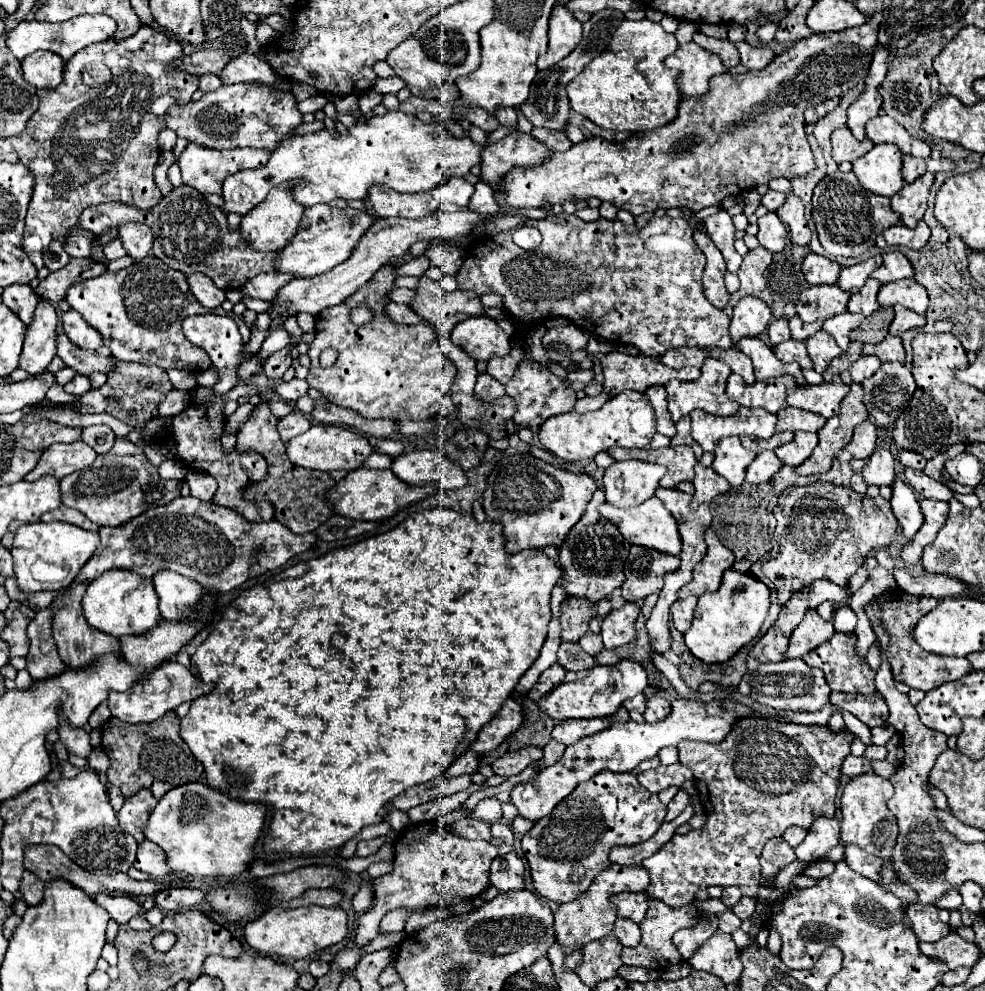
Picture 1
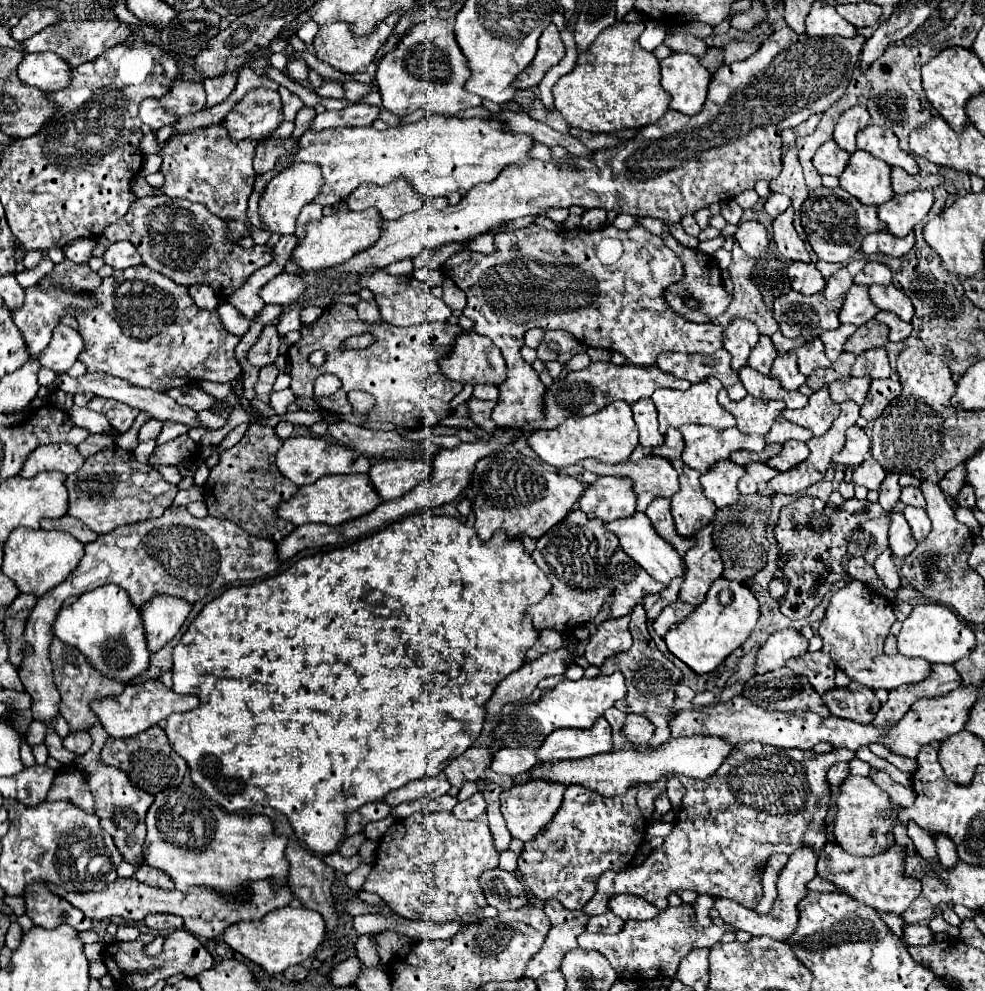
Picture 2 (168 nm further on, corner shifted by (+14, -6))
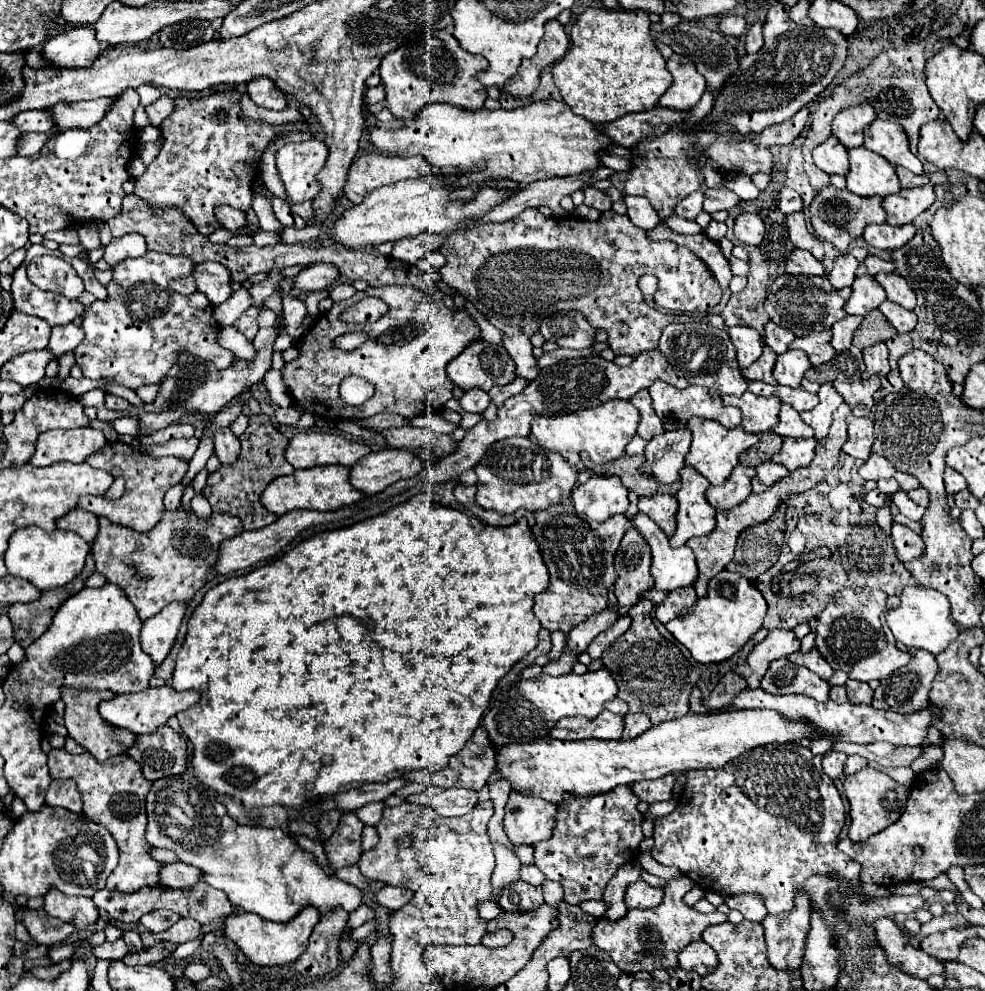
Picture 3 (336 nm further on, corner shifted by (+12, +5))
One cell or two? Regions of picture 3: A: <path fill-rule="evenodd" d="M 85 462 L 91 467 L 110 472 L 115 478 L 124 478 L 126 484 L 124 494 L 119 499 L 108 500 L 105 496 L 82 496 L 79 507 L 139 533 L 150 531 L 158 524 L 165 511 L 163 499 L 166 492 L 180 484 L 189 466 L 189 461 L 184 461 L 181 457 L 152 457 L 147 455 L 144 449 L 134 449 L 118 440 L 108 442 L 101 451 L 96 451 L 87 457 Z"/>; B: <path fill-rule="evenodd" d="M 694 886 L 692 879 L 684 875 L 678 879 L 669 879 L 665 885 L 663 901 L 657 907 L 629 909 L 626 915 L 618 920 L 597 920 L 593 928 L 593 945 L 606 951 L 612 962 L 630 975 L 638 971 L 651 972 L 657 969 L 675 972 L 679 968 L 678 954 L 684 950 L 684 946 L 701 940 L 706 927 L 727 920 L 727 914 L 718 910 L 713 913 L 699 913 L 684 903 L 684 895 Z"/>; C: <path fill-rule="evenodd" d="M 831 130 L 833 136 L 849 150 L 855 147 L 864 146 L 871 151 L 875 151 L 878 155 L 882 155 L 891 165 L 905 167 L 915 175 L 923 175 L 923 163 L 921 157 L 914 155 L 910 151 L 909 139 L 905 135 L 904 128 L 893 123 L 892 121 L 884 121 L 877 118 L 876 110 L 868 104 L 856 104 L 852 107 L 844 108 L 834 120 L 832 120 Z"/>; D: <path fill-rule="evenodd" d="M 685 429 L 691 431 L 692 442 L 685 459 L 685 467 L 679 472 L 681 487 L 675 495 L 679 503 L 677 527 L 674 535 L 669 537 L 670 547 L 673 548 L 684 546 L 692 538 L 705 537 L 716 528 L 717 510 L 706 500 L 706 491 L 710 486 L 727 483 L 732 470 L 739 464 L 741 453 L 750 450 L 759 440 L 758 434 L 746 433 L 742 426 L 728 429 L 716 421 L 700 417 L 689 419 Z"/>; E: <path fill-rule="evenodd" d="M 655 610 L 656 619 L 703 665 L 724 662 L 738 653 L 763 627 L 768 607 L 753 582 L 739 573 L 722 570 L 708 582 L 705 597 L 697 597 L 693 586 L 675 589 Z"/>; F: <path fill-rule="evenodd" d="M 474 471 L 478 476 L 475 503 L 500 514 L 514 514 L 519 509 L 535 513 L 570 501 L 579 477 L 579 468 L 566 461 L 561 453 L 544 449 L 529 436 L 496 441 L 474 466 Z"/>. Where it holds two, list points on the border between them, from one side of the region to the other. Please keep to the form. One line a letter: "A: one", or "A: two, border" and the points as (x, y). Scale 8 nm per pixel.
A: one
B: one
C: two, border (876, 117), (862, 132), (863, 145)
D: two, border (685, 466), (693, 467), (710, 485)
E: two, border (698, 597), (682, 614), (664, 623)
F: one

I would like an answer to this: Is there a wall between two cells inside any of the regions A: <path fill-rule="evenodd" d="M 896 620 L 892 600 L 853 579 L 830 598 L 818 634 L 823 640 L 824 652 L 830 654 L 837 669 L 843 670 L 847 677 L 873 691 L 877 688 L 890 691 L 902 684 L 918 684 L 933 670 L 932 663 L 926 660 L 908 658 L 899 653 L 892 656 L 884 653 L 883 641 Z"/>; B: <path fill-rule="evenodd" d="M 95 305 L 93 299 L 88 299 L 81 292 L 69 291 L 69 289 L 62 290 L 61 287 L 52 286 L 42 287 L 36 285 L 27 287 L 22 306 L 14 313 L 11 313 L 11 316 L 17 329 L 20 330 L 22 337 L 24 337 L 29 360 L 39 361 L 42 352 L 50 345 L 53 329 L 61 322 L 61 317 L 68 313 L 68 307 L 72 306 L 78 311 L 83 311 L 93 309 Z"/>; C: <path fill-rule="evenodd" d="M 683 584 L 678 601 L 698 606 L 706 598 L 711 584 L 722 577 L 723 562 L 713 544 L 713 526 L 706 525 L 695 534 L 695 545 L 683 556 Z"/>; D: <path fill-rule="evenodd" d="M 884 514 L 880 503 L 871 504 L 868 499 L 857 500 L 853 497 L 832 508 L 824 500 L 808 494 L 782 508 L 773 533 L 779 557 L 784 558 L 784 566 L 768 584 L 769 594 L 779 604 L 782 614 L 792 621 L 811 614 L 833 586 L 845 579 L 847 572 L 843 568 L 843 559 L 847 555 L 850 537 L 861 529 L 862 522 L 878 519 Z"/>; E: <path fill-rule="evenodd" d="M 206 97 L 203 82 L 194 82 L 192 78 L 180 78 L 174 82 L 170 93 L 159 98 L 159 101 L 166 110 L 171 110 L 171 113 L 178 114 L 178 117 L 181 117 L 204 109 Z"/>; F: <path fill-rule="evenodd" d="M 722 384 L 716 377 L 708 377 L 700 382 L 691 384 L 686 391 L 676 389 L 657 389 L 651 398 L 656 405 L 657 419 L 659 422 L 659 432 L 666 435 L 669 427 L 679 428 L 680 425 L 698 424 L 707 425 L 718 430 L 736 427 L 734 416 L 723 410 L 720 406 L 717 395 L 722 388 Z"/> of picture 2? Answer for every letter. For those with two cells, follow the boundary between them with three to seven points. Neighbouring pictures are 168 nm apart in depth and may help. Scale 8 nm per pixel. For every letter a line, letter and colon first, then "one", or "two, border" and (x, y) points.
A: one
B: one
C: one
D: one
E: one
F: one

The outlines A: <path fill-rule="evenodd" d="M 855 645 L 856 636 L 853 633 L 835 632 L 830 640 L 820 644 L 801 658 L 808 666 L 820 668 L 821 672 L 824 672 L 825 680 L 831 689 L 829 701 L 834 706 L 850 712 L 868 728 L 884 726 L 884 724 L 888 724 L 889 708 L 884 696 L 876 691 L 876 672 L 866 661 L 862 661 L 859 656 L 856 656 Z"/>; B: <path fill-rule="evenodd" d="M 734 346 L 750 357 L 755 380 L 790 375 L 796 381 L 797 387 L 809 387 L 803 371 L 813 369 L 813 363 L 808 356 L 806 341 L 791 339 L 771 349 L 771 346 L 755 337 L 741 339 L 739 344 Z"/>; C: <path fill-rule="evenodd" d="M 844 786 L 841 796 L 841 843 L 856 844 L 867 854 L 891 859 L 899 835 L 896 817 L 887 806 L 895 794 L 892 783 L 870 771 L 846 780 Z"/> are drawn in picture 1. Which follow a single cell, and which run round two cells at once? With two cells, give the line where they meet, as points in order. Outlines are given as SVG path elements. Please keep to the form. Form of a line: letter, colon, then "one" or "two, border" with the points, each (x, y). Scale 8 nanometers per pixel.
A: two, border (831, 691), (854, 693), (875, 691)
B: two, border (773, 349), (773, 353), (781, 361), (795, 362), (803, 370)
C: one

